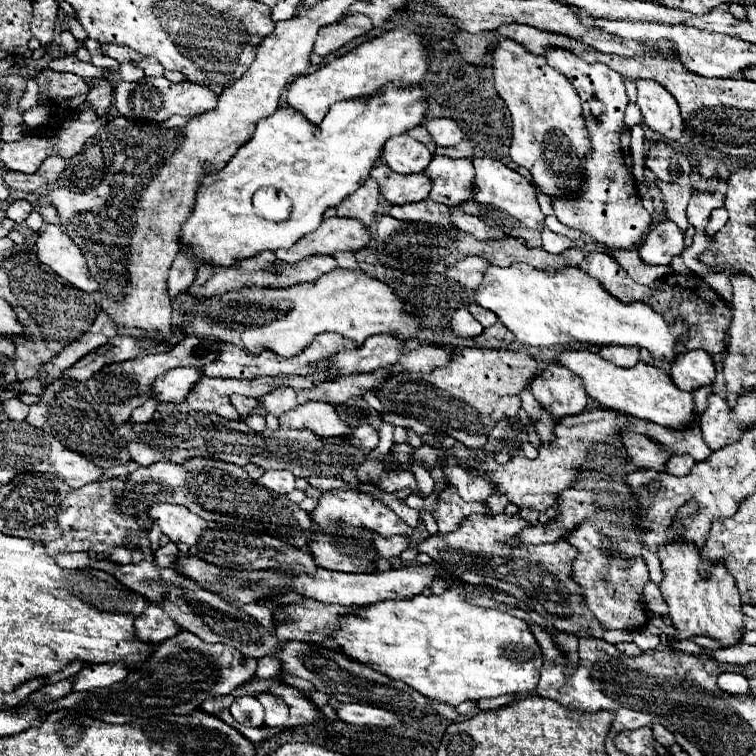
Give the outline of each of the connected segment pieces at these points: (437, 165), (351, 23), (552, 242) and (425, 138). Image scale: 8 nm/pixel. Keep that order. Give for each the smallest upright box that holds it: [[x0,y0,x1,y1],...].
[[423,157,475,207],[313,13,373,57],[543,227,573,253],[409,125,437,151]]

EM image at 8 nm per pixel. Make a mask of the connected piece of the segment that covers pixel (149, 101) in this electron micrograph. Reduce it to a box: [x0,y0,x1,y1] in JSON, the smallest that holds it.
[115,77,217,121]

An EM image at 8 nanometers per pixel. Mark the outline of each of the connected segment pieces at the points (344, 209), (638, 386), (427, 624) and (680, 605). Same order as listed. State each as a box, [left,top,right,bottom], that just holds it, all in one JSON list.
[[325,179,379,227],[559,351,695,429],[335,585,543,707],[659,541,743,647]]

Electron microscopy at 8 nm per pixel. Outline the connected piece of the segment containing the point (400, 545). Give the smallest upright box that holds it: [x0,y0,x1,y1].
[373,533,409,559]

